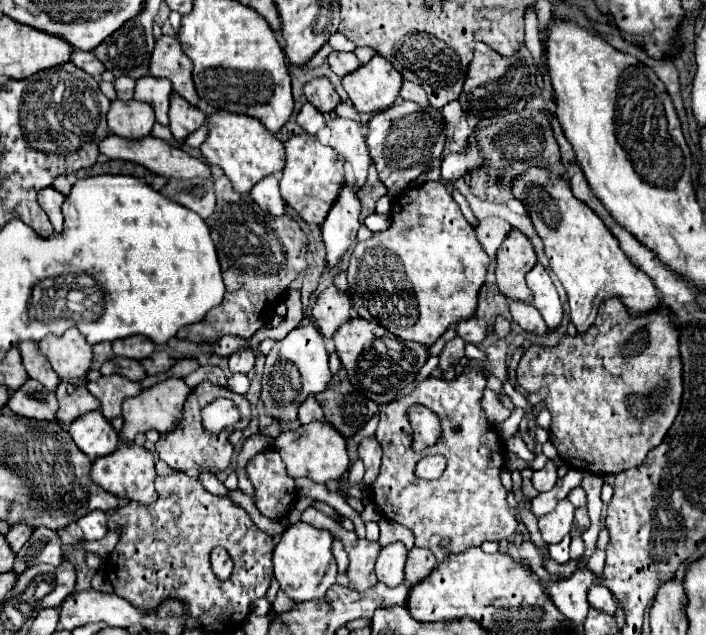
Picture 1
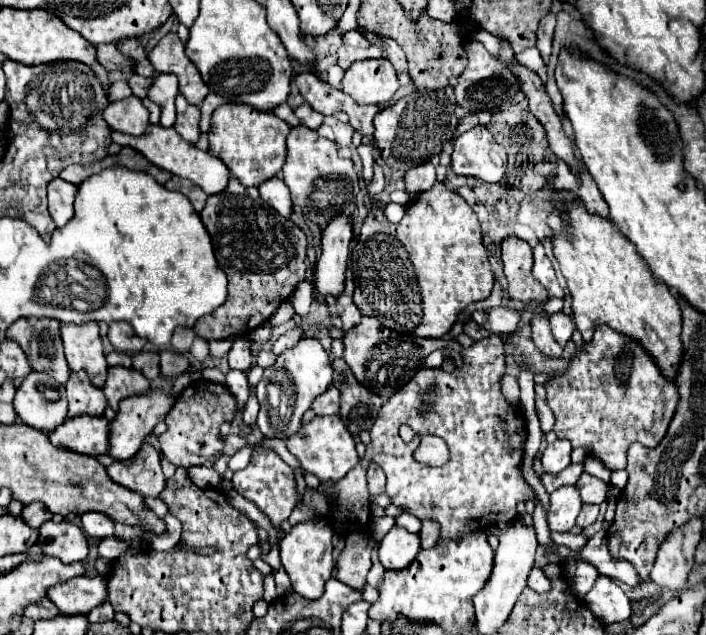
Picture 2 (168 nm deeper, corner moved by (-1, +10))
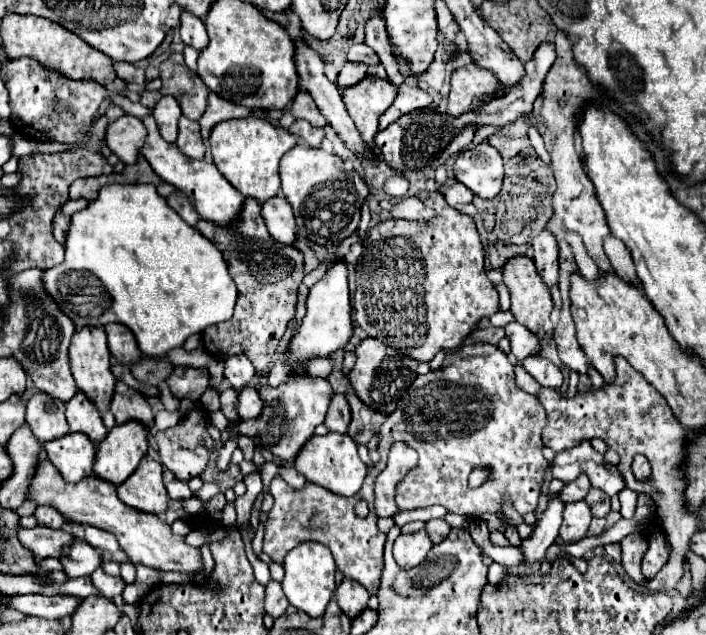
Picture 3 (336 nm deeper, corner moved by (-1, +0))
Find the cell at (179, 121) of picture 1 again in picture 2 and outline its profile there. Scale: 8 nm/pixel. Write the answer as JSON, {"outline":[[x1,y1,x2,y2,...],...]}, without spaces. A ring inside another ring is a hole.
{"outline":[[182,94,176,96,176,124,174,130,190,144,196,144,200,130,198,130,198,122,200,122,200,110,198,106,190,104]]}

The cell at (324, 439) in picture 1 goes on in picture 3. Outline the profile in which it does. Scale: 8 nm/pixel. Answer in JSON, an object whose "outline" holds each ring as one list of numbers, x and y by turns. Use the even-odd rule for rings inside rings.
{"outline":[[336,432,326,436,312,436,296,458,296,470,304,474,308,482,314,482,340,496,354,496,366,478,366,466,358,456,358,444,348,434]]}

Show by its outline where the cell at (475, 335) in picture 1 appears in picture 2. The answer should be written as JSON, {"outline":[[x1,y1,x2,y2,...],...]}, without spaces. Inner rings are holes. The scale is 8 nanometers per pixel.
{"outline":[[512,306,488,308,486,312,474,312,474,320,492,334,512,334,520,322,520,314]]}

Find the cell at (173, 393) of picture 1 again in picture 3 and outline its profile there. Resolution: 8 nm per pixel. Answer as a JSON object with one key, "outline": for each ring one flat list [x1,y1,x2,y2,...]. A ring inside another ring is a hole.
{"outline":[[138,422,114,426,98,444,94,476,110,484,122,484,146,456,148,430]]}

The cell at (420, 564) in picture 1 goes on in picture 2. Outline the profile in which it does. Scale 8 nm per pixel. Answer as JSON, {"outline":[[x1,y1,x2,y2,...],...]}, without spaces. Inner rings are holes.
{"outline":[[424,520,422,522,422,530,420,530,420,542,422,542,422,550,428,550,428,548,434,548,436,542,438,542,438,524,432,522,432,520]]}

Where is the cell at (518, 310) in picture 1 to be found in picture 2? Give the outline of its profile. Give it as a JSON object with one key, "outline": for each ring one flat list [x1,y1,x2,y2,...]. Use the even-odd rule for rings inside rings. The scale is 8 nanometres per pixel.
{"outline":[[536,314,530,322,532,328,532,340,534,344,550,358,558,358,562,354,562,346,558,346,558,342,554,342,554,336,550,332,550,322,546,316]]}

